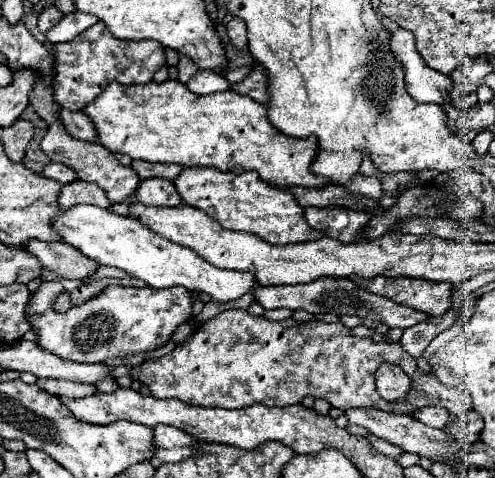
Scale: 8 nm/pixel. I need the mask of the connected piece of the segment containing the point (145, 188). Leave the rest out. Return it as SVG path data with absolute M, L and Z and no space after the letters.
M160 177L144 179L136 191L136 199L142 205L156 205L156 207L176 207L182 203L174 183Z

